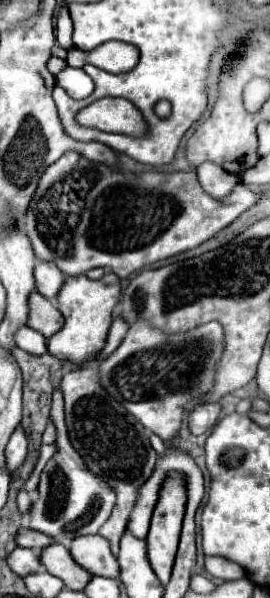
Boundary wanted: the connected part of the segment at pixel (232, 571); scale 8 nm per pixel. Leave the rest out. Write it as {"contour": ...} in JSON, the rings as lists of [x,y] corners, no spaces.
{"contour":[[[206,557],[206,571],[212,577],[224,579],[224,581],[242,579],[246,575],[246,571],[242,567],[238,567],[234,561],[224,559],[224,557]]]}

